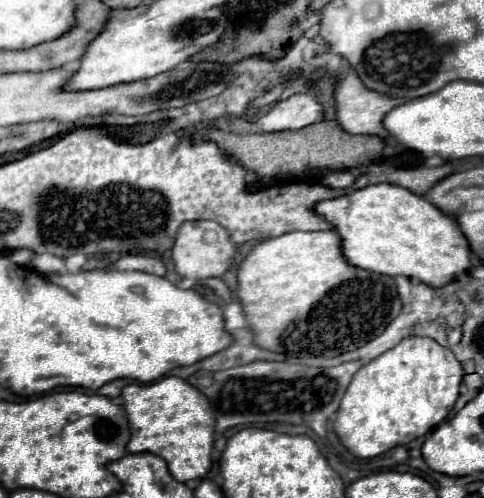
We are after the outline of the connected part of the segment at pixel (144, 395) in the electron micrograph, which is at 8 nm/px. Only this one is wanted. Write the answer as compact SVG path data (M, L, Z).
M166 376L152 384L128 384L122 390L122 398L132 432L128 452L152 452L162 456L178 482L206 476L212 466L216 416L198 388L178 376Z

